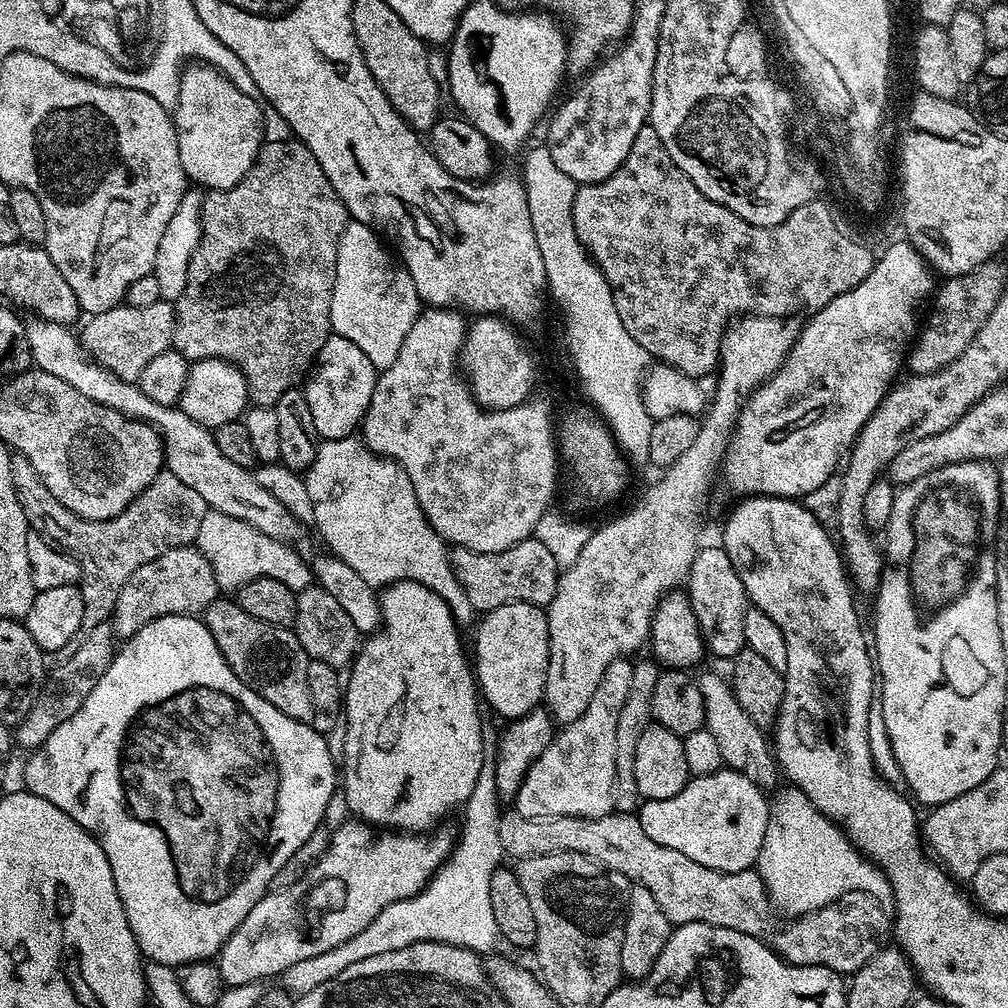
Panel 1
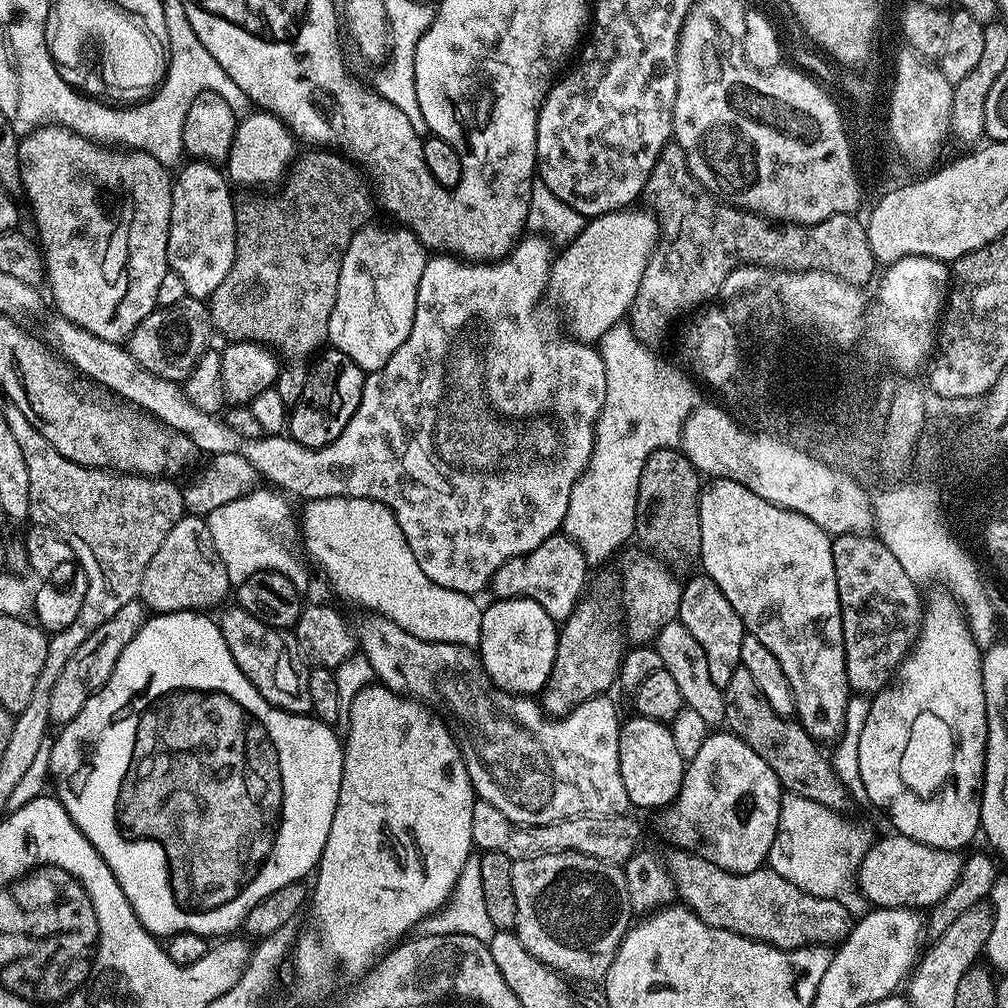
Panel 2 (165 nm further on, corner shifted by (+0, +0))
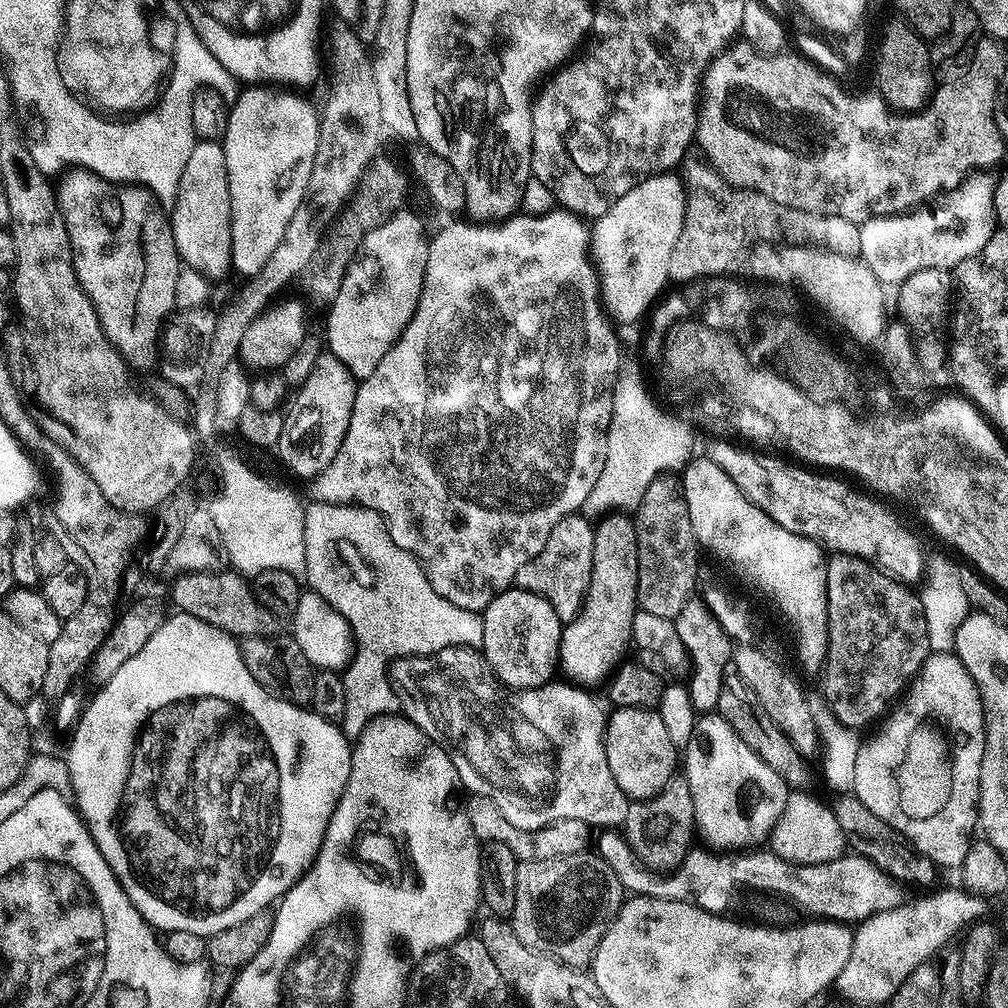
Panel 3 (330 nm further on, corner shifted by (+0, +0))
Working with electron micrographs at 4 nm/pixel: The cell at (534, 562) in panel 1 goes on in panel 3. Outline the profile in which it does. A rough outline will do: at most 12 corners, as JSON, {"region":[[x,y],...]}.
{"region":[[562,518],[515,587],[580,615],[594,562],[594,524]]}

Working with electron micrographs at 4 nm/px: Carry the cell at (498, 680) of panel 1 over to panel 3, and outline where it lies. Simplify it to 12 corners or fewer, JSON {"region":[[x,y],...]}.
{"region":[[513,586],[482,615],[482,655],[504,687],[557,675],[562,622]]}

